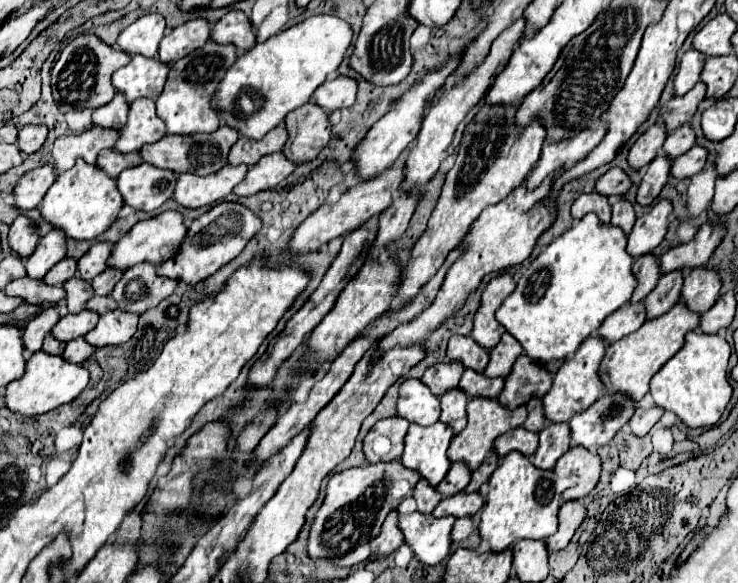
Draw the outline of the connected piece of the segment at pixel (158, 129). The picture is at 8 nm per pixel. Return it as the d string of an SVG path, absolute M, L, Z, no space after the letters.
M140 99L130 105L128 123L120 129L120 139L114 145L114 149L120 153L130 153L162 137L164 137L164 121L156 117L154 101Z

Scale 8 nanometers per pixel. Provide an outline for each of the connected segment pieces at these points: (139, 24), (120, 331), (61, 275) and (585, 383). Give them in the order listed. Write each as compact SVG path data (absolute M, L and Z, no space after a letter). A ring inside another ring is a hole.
M148 13L136 19L132 25L128 25L120 33L116 43L130 55L140 53L146 57L156 57L158 45L164 37L164 29L166 29L166 19L160 13Z
M114 309L100 317L98 325L86 335L86 341L96 347L122 345L136 333L136 325L138 313L124 313L122 309Z
M64 257L62 261L58 261L46 275L44 281L50 285L62 285L66 283L70 277L76 275L76 259L72 257Z
M592 335L592 337L586 337L586 341L580 345L580 349L574 353L572 359L564 361L564 365L554 375L552 389L542 397L544 413L550 423L568 421L574 413L588 409L602 395L604 389L600 389L600 371L598 369L600 369L600 361L602 361L606 349L608 349L608 343L600 335Z

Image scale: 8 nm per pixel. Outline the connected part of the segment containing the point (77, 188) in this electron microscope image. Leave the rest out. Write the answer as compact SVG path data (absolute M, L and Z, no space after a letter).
M78 159L76 165L70 171L64 171L48 189L44 201L40 203L40 213L48 223L60 227L70 239L82 241L96 239L108 231L122 207L124 199L116 189L116 179L108 177L108 173L102 169L96 169L96 165L88 165L86 161Z

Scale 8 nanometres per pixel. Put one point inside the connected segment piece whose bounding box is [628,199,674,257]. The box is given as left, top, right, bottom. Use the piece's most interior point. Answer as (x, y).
(649, 231)

